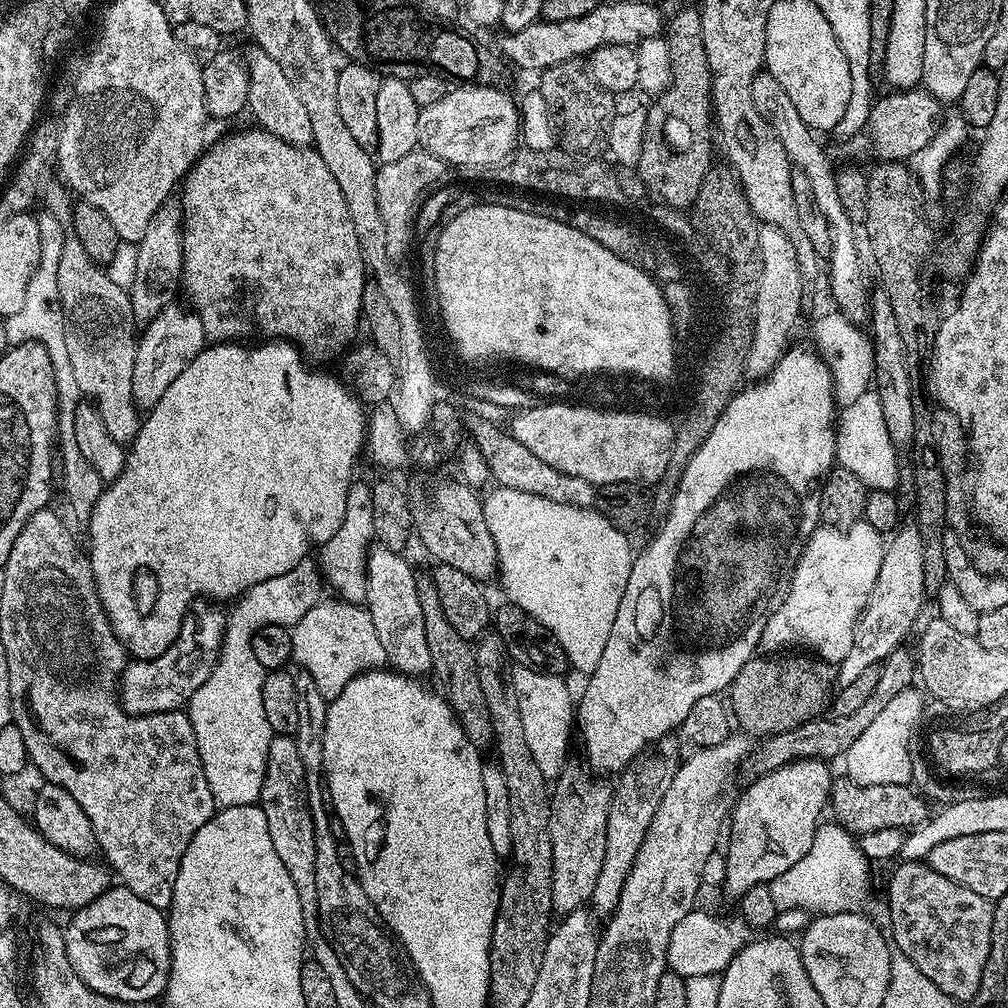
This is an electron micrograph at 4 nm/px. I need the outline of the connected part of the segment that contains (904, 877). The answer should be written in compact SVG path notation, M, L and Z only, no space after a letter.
M918 860L897 863L892 877L888 880L888 920L892 923L890 940L898 947L899 955L910 958L942 994L957 1002L970 1002L978 994L978 986L982 982L982 974L986 970L986 962L990 958L990 942L992 941L993 901L982 898L982 894L974 894L974 890L966 890L966 886L958 886L958 882L950 882L950 878L942 878L926 862Z

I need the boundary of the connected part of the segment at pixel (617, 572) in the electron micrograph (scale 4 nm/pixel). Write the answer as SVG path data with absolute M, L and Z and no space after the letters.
M499 486L493 487L493 492L483 497L482 503L484 506L484 514L486 516L486 526L490 526L490 534L494 538L496 543L496 549L498 550L498 580L504 583L504 592L511 603L516 604L526 614L530 614L538 622L542 622L542 626L546 626L546 630L550 630L554 634L554 638L558 638L558 642L562 642L562 650L566 650L566 658L569 665L573 669L577 668L578 671L584 672L583 674L590 674L594 670L594 666L598 666L598 662L602 659L602 650L606 650L606 641L610 638L610 629L614 627L614 614L618 614L618 602L622 602L622 594L626 590L626 582L630 578L630 570L632 569L632 561L634 559L634 547L630 541L629 533L618 530L601 512L597 512L592 508L578 508L576 506L566 506L562 502L552 502L550 498L542 498L538 494L526 494L526 490L510 490L509 488L502 488Z

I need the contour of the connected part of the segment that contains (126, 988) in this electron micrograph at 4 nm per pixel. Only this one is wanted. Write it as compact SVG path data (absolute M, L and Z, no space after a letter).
M110 886L94 902L75 909L71 913L72 921L63 929L66 942L66 954L70 958L70 966L74 966L74 974L90 986L90 990L98 990L98 994L106 994L106 998L118 998L122 1002L134 1002L144 1006L147 1000L159 1001L164 995L164 987L168 985L168 971L172 961L170 938L168 937L168 917L163 911L150 902L142 902L138 894L123 886Z

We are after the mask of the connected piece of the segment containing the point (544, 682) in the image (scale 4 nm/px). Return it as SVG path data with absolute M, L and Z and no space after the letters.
M513 667L514 694L518 694L518 711L522 713L522 727L526 734L526 743L530 745L530 754L534 754L534 762L538 770L542 770L544 779L552 782L559 777L566 767L564 747L568 744L568 731L574 728L574 696L568 689L564 676L551 676L545 672L535 672L529 668Z

